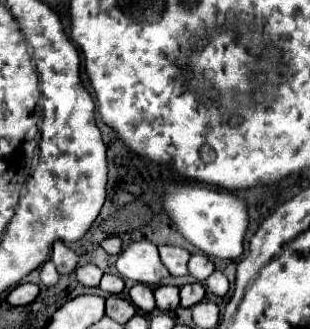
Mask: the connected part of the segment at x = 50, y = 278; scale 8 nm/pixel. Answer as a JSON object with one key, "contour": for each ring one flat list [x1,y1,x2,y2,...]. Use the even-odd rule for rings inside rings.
{"contour":[[46,261,46,263,42,265,42,269,40,269,40,279,42,279,42,283,44,283,46,287,52,287,52,285,58,283,58,271,56,271,56,267,54,267,52,261]]}

